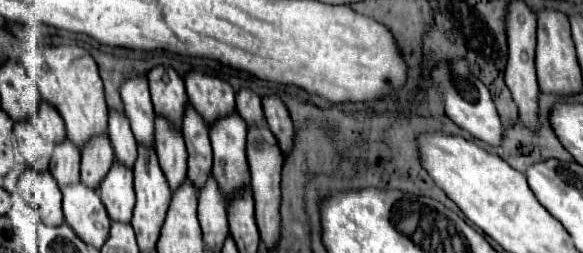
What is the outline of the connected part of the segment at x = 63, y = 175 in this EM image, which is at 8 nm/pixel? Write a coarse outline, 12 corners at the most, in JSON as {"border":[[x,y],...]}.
{"border":[[70,138],[54,146],[50,172],[58,186],[80,178],[80,148]]}

